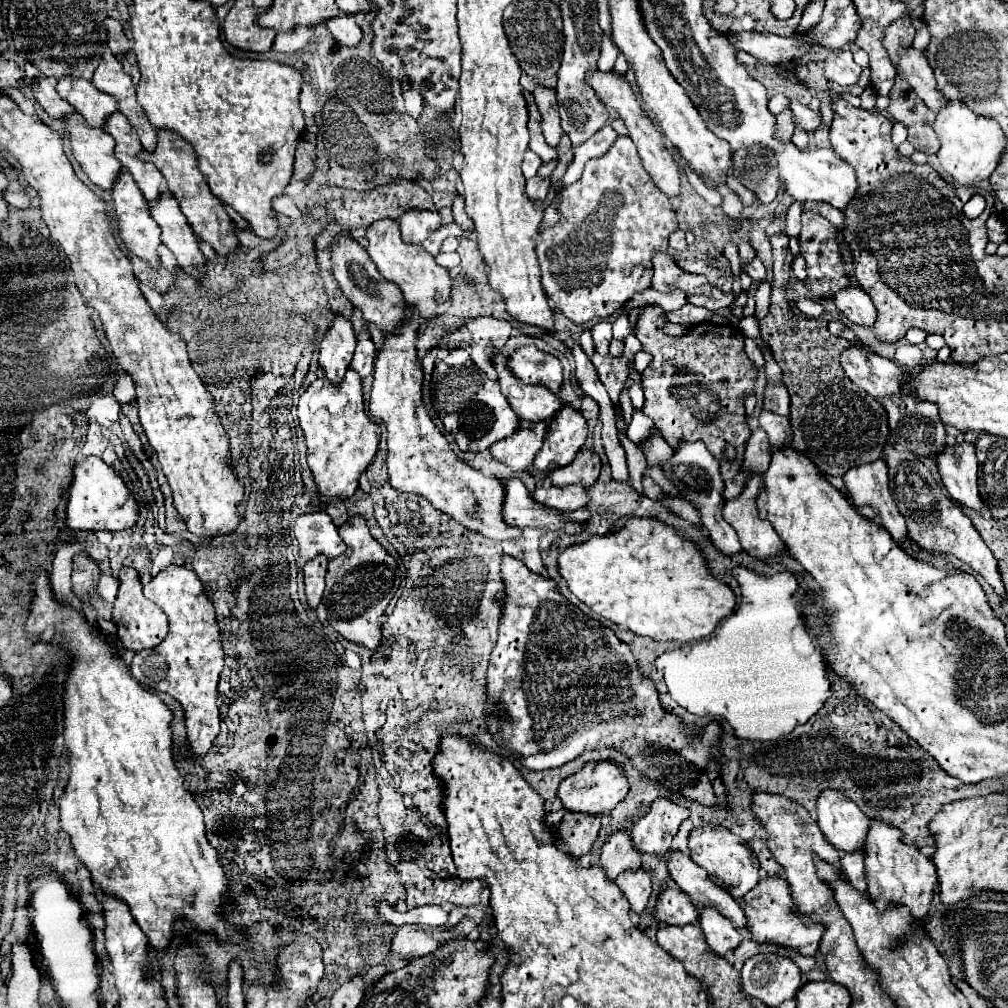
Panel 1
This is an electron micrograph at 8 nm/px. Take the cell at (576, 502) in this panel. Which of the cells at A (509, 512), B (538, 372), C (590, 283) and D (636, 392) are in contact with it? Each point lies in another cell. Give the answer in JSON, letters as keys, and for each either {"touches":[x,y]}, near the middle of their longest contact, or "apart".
{"A":{"touches":[545,505]},"B":"apart","C":"apart","D":"apart"}

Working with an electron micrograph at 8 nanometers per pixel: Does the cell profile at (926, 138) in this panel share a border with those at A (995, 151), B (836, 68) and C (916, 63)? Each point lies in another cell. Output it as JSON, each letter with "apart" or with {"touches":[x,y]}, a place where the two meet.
{"A":{"touches":[936,134]},"B":"apart","C":{"touches":[915,92]}}

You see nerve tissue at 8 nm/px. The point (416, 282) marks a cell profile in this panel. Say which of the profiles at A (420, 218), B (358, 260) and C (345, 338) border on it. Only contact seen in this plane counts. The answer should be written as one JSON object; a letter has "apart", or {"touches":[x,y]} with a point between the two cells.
{"A":{"touches":[402,239]},"B":{"touches":[381,274]},"C":"apart"}

